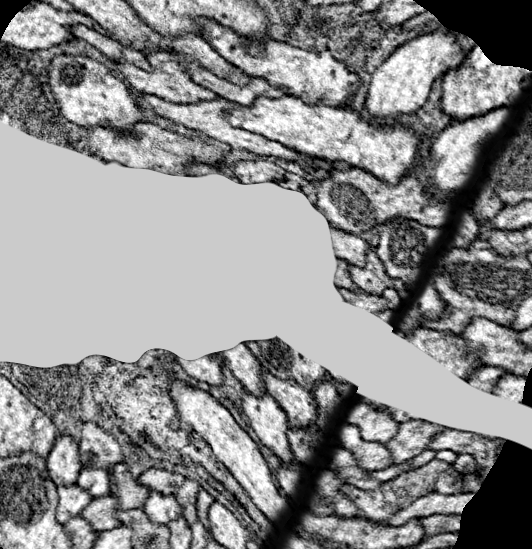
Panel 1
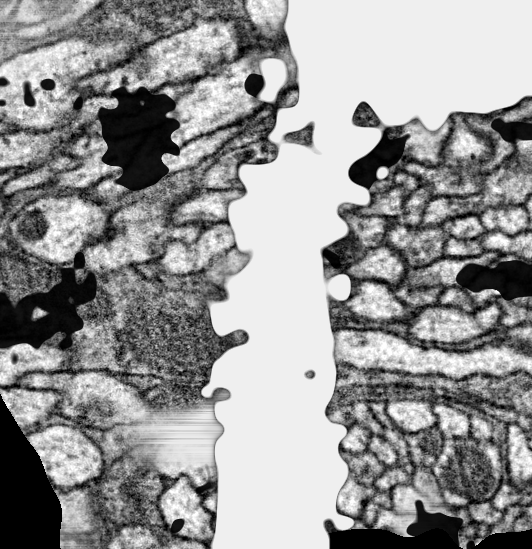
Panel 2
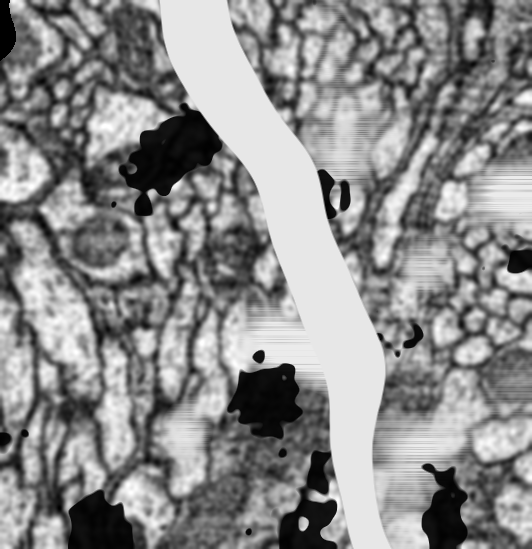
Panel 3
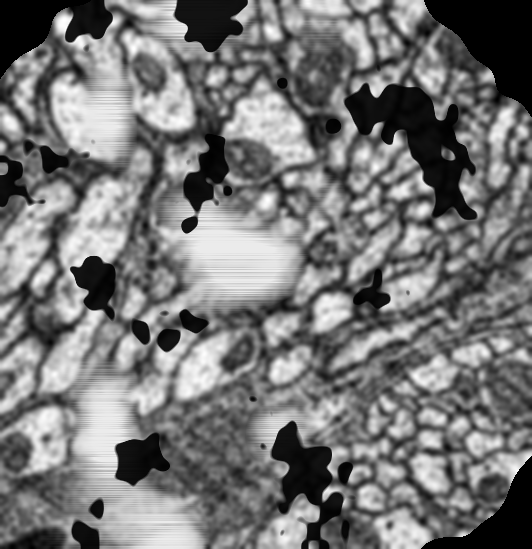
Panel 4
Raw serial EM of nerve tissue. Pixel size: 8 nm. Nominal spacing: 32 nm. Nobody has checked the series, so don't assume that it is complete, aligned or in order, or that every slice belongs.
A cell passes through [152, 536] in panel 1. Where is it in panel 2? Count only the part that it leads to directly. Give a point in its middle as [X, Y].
[364, 466]

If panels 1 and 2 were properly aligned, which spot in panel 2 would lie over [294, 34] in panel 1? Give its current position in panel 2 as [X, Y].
[162, 26]

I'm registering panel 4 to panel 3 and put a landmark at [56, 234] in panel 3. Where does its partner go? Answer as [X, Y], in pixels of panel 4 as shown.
[162, 174]

